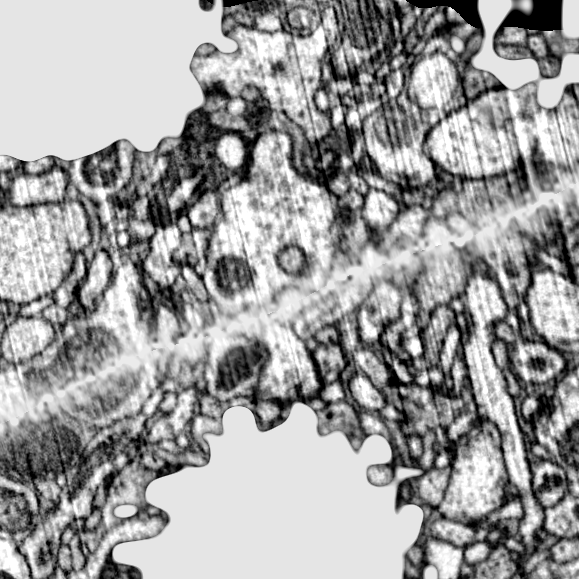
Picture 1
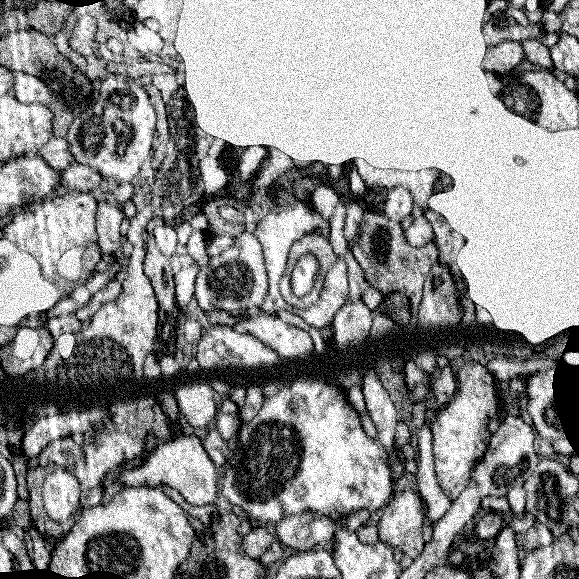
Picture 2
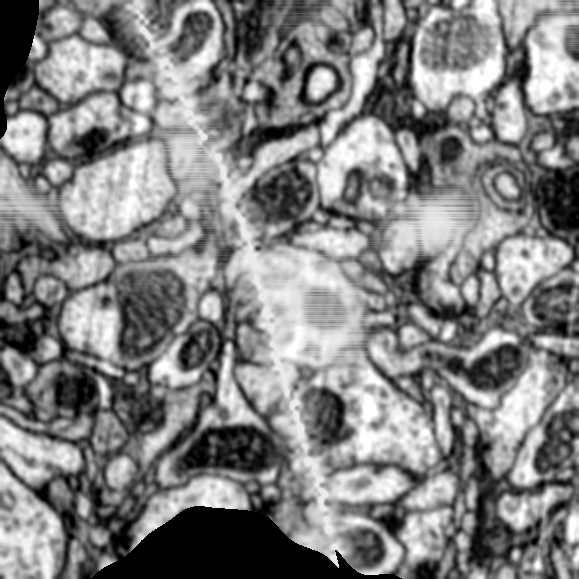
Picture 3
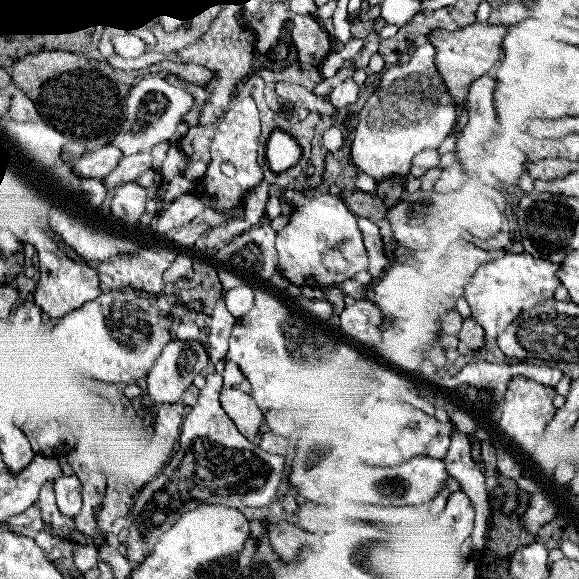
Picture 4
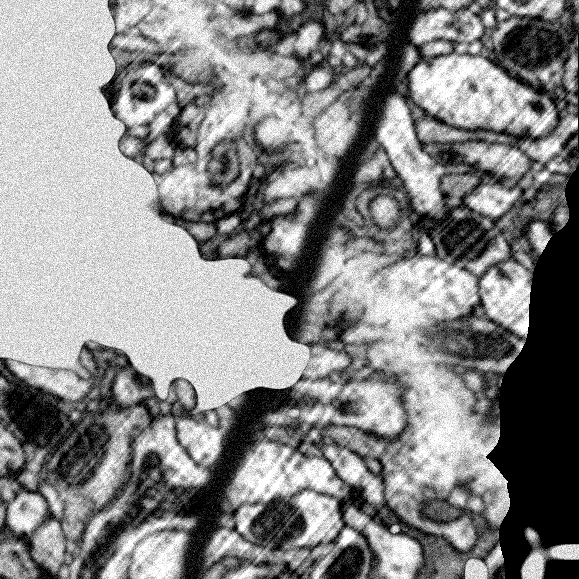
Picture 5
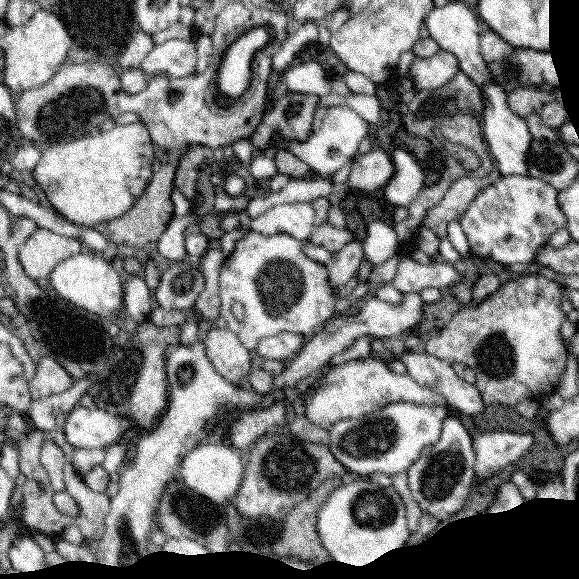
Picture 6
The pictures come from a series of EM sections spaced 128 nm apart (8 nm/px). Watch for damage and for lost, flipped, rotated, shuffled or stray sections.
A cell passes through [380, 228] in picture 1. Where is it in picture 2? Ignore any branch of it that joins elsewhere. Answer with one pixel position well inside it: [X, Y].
[400, 203]

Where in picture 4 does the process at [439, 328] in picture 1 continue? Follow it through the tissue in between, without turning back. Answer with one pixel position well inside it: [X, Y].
[472, 338]

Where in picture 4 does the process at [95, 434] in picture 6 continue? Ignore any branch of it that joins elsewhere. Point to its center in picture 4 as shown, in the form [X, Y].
[69, 490]

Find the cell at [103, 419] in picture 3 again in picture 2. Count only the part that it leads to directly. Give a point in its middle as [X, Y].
[65, 451]

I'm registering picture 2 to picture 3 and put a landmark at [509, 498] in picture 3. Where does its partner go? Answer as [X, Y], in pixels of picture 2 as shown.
[462, 529]

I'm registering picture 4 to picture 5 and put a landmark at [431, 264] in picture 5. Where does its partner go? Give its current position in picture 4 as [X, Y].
[531, 258]

